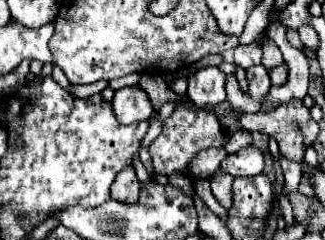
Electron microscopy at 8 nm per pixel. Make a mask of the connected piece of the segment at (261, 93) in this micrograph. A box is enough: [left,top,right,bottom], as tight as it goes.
[247,65,271,105]

